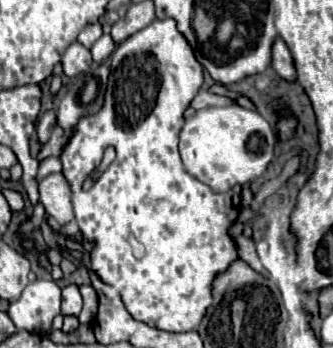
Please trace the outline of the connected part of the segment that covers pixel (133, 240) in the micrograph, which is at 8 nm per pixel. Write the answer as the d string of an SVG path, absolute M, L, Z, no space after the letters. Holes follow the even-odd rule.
M173 18L153 20L147 28L121 42L111 56L109 68L109 86L101 112L79 120L61 156L63 174L73 190L75 218L85 238L95 240L91 270L121 292L129 314L153 328L189 332L201 324L205 310L211 304L215 274L237 258L235 244L227 230L241 210L241 188L235 186L227 192L213 192L207 184L187 174L181 164L177 142L183 126L183 112L203 84L203 66L197 62L191 44L177 30ZM107 146L115 146L117 158L95 180L91 190L83 190L85 180L99 168Z

